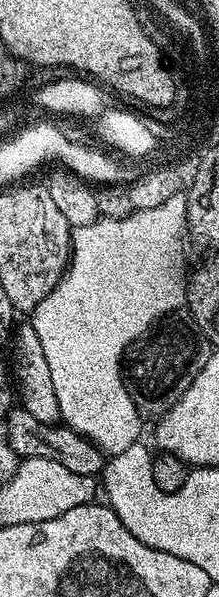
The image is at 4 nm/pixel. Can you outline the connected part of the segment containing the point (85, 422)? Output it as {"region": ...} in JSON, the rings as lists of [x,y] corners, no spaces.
{"region":[[[175,195],[150,210],[131,214],[131,217],[103,216],[96,225],[98,237],[90,237],[86,241],[86,257],[69,258],[69,268],[74,268],[78,277],[64,275],[53,292],[32,311],[32,333],[40,339],[44,356],[48,359],[61,420],[78,433],[93,435],[105,431],[116,439],[133,438],[138,429],[134,420],[140,417],[138,408],[130,402],[122,376],[122,359],[127,349],[155,324],[153,321],[157,317],[173,309],[181,310],[186,300],[186,281],[178,266],[182,261],[182,237],[186,233],[185,196]]]}

